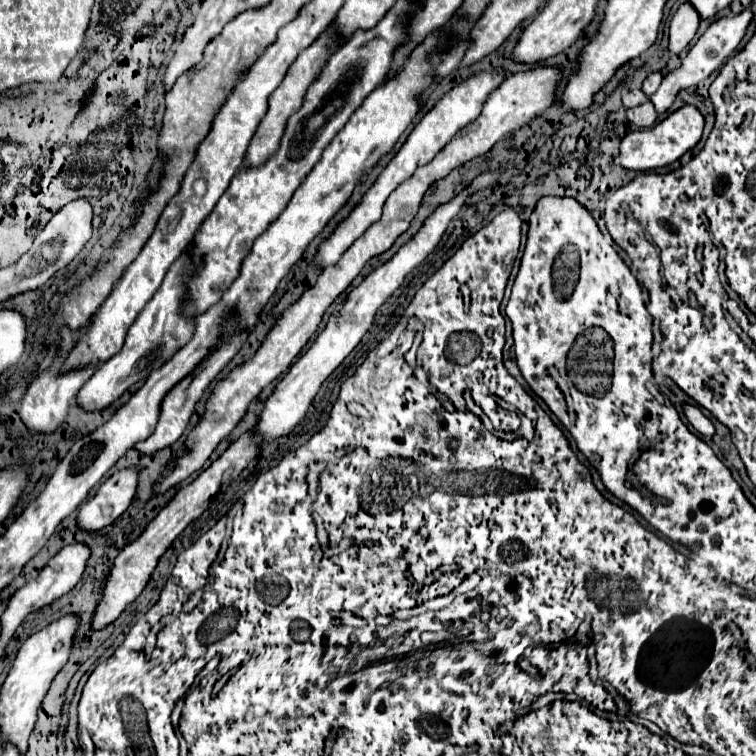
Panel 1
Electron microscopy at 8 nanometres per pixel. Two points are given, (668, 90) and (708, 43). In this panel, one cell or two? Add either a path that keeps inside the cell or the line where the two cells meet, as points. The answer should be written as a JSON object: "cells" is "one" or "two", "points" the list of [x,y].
{"cells":"one","points":[[691,67]]}

